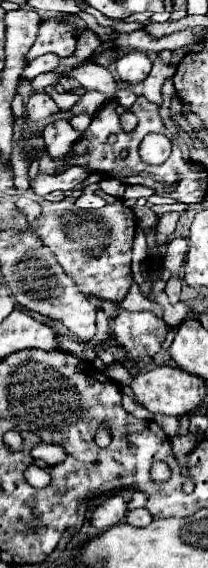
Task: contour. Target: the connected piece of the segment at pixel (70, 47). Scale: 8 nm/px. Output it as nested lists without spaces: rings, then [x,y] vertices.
[[[57,18],[41,20],[37,40],[33,42],[33,48],[27,56],[27,62],[43,56],[43,54],[57,54],[57,56],[71,56],[75,52],[75,24],[65,24]]]

